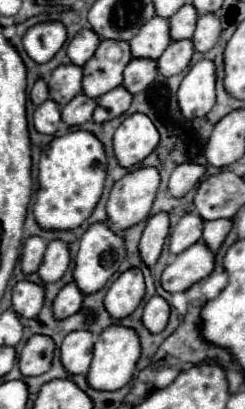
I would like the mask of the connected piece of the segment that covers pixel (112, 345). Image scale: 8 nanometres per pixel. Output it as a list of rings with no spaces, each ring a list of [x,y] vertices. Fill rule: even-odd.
[[[112,324],[108,326],[96,340],[94,344],[94,358],[88,370],[88,384],[96,390],[118,390],[124,384],[128,384],[134,376],[136,362],[142,354],[140,346],[140,336],[134,328],[122,326],[122,324]]]

